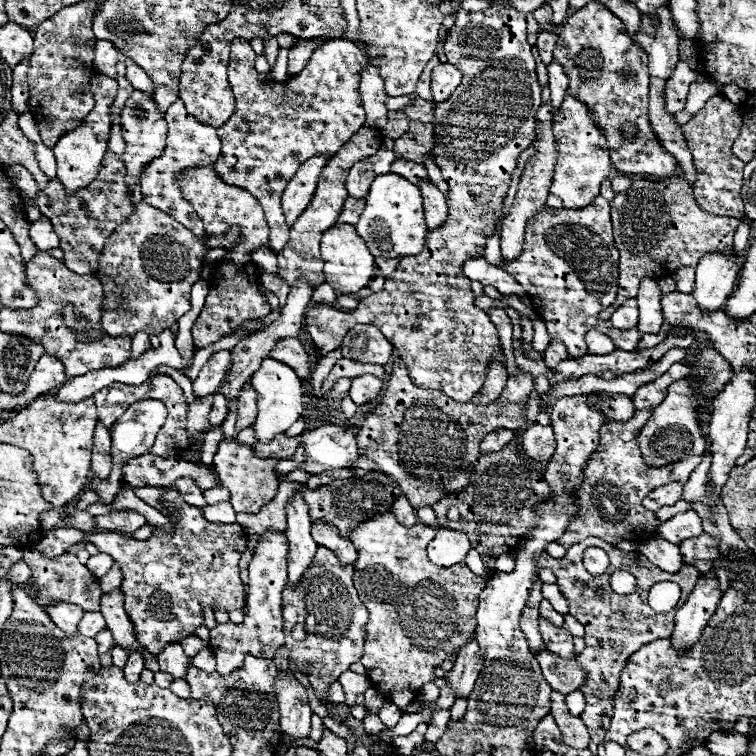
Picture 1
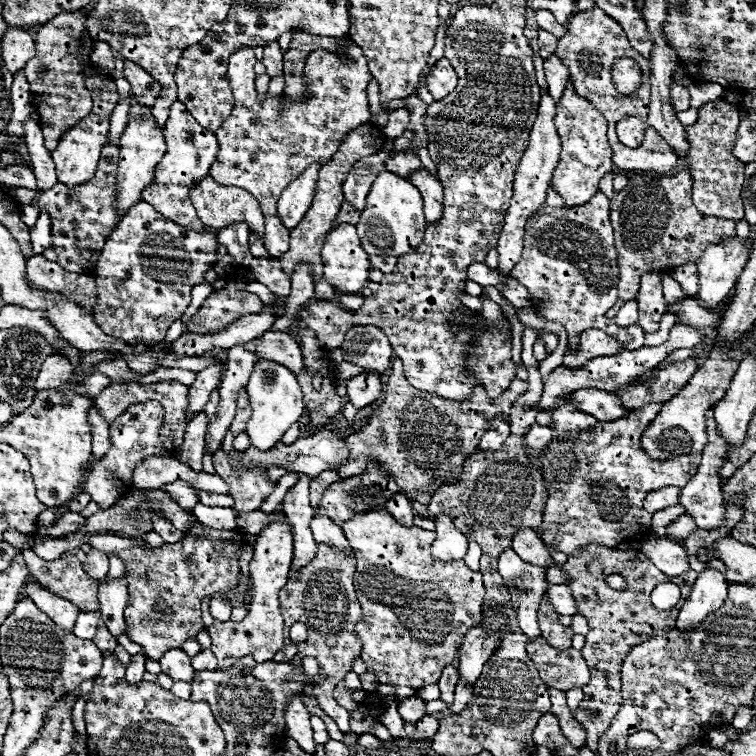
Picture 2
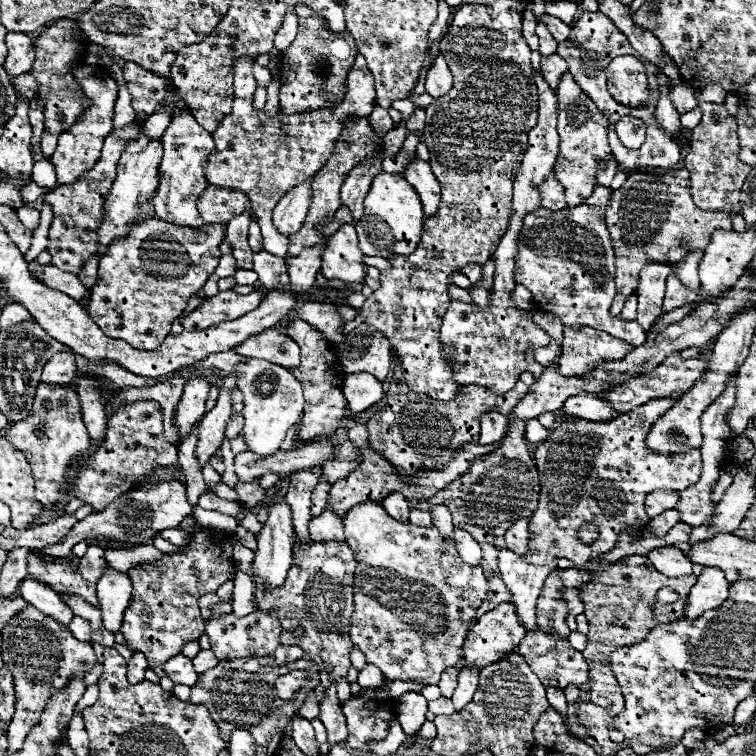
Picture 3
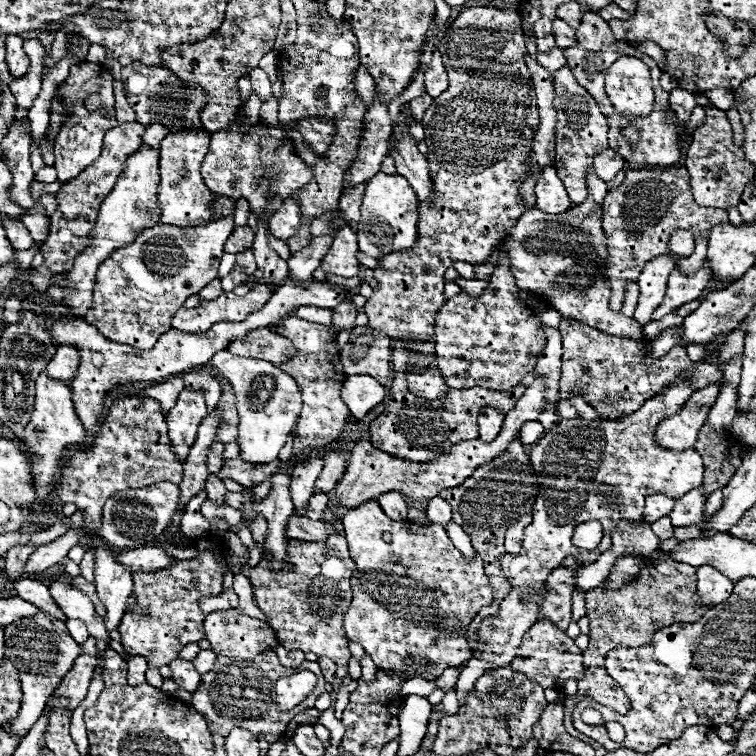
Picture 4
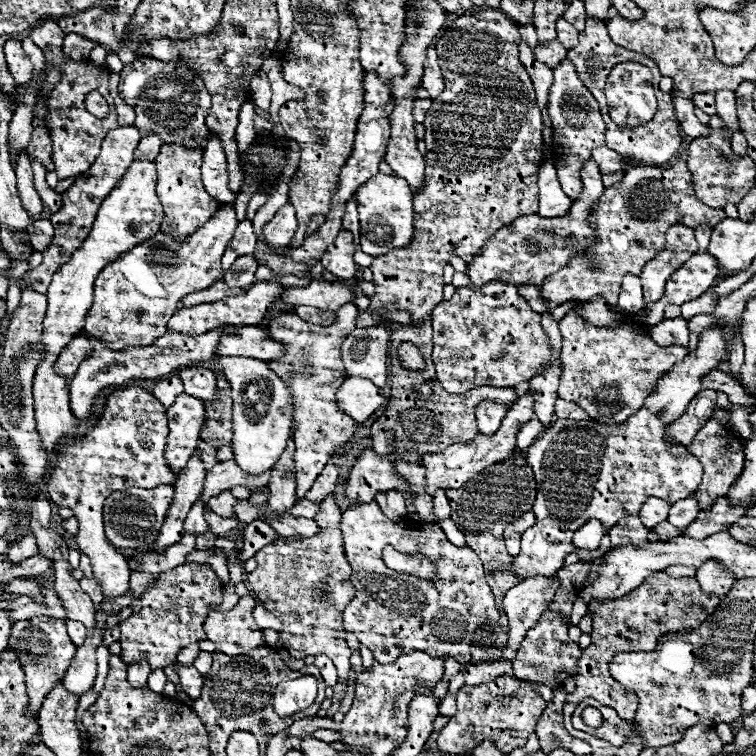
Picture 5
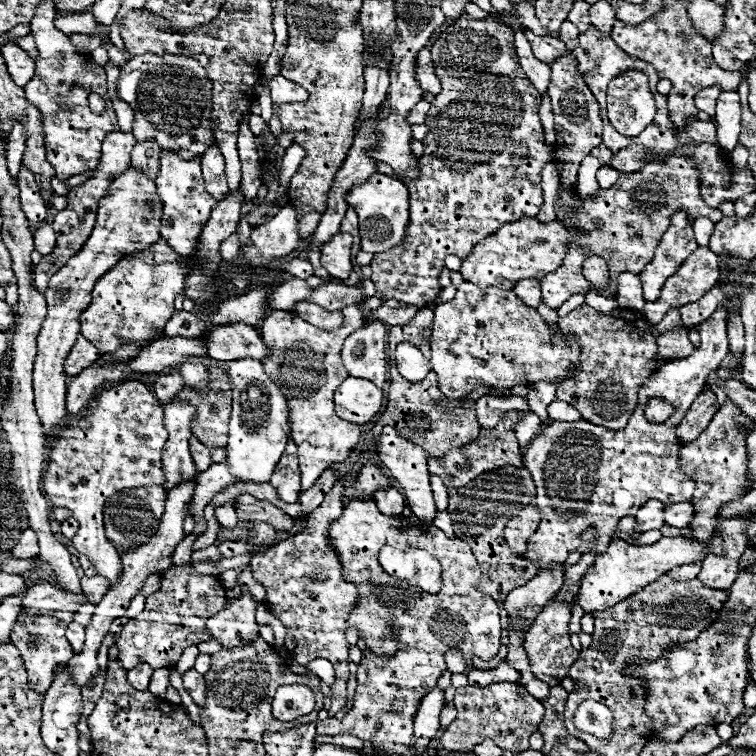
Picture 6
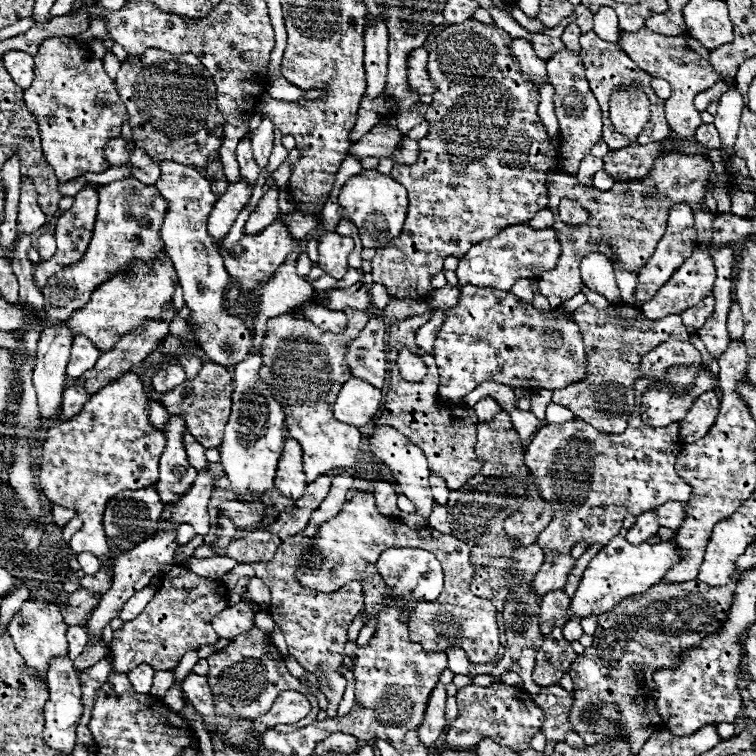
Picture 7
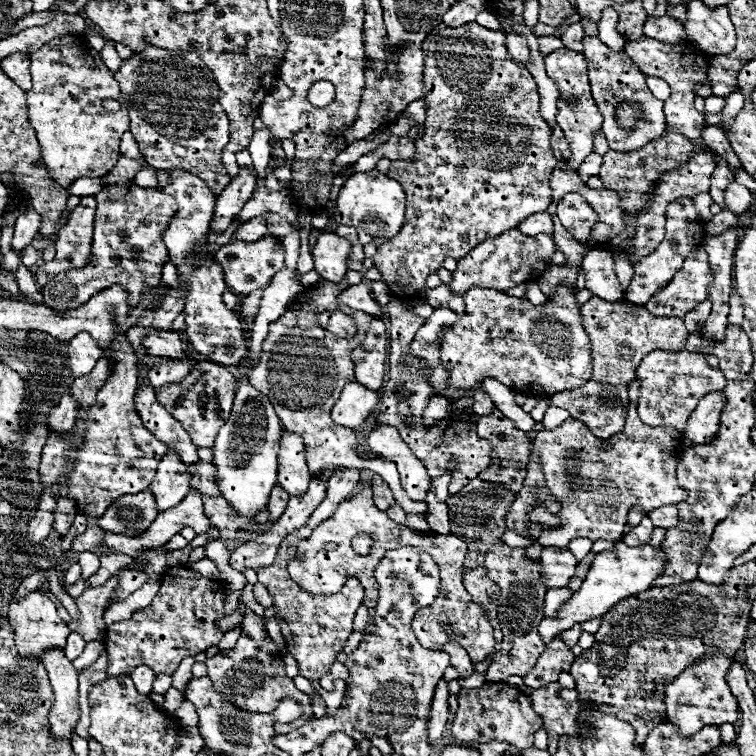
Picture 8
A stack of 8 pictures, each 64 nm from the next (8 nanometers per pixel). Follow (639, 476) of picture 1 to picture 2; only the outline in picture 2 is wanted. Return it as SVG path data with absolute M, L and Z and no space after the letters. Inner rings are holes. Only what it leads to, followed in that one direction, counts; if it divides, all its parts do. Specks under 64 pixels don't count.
M648 404L628 412L614 422L598 422L594 428L578 436L554 436L552 442L540 452L538 464L546 478L546 504L542 524L536 528L538 538L546 548L574 554L590 542L616 548L622 540L646 536L650 532L650 514L642 508L648 492L662 486L686 486L694 478L700 454L654 460L642 446L640 438L646 426L658 416L662 404ZM616 486L616 488L594 488ZM682 515L678 520L670 526L667 526L666 536L673 542L679 543L680 540L685 540L692 532L696 531L698 526L693 518L688 515Z

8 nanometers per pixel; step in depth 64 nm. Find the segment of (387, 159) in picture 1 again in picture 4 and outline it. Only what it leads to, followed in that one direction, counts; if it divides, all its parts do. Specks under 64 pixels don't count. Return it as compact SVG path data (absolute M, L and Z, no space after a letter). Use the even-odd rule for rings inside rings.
M354 186L350 190L346 190L346 194L340 198L340 212L342 218L346 220L346 224L356 232L358 220L360 220L360 204L362 204L362 194L364 194L364 186Z

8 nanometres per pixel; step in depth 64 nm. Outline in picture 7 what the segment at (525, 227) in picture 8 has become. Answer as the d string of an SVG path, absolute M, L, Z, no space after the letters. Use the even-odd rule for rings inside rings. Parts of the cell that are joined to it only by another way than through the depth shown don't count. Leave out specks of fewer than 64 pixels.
M540 210L532 220L526 222L528 226L534 226L538 230L544 230L546 226L552 226L552 212L550 210Z

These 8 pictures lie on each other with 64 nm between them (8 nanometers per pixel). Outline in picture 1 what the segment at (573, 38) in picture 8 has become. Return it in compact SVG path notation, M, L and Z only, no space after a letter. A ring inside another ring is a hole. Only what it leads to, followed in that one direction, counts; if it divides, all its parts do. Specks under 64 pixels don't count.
M540 6L540 8L536 10L536 20L538 20L538 24L540 24L544 30L548 30L548 32L558 32L558 26L552 24L552 8L550 8L550 6Z

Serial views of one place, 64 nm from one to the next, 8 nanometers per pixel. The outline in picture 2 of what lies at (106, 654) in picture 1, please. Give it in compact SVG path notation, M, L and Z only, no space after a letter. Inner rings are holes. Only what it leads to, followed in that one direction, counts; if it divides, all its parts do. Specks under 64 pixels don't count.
M102 622L98 624L98 634L96 634L92 640L94 640L94 644L96 644L102 652L106 652L106 650L114 650L114 648L118 646L116 638L106 630L106 626L104 626Z

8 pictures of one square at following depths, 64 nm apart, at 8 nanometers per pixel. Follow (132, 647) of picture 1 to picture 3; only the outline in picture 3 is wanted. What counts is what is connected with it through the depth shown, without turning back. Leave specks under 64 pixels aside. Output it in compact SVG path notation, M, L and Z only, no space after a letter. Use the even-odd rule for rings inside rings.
M106 564L100 580L96 582L100 610L104 618L104 628L118 632L122 626L124 610L132 596L132 582L126 572L118 572Z

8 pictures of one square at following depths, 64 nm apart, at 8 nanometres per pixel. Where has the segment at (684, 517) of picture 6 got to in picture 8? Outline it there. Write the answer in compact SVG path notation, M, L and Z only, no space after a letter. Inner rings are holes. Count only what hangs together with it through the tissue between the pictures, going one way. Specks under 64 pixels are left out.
M660 506L658 510L650 510L646 516L654 522L654 526L660 526L660 528L670 528L678 524L676 506Z

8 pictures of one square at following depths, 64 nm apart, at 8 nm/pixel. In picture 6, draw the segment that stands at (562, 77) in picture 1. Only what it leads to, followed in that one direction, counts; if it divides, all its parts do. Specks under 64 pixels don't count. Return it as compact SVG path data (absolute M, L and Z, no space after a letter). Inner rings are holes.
M524 30L528 42L532 44L534 56L546 64L552 64L554 58L562 56L566 52L566 46L562 46L560 38L552 38L552 36L536 36L530 30Z

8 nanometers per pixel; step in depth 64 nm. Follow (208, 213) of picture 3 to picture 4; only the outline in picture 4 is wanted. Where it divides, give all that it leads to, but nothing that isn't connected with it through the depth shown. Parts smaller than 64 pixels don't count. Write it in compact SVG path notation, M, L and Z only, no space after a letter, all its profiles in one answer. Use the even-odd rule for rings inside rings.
M216 196L214 198L214 216L212 216L212 220L218 220L218 218L228 216L228 214L234 214L234 208L236 208L234 204L236 204L236 200L232 200L232 198Z

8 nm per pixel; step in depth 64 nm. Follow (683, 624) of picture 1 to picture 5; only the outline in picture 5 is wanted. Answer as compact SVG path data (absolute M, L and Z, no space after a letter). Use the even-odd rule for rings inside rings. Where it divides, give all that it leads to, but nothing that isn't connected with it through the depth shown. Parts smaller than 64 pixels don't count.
M704 562L702 568L698 568L698 572L696 572L696 580L700 582L700 586L706 594L716 594L716 596L724 598L730 592L736 578L728 570L722 570L718 566L718 562Z

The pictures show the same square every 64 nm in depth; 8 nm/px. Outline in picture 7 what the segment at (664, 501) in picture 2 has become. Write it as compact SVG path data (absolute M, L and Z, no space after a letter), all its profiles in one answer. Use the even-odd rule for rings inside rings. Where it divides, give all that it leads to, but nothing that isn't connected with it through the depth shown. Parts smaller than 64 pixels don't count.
M654 510L642 512L642 514L638 516L638 522L626 532L626 540L636 546L638 542L644 542L644 540L648 540L652 534L656 534L658 528L660 528L660 526L656 524L656 512L654 512Z

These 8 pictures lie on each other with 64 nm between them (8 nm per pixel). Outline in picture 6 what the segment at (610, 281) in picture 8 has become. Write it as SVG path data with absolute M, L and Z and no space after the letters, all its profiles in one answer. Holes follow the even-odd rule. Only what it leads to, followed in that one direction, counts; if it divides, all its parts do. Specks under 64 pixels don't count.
M590 256L582 264L582 274L586 280L592 282L594 288L606 288L610 274L608 274L608 264L600 256Z

